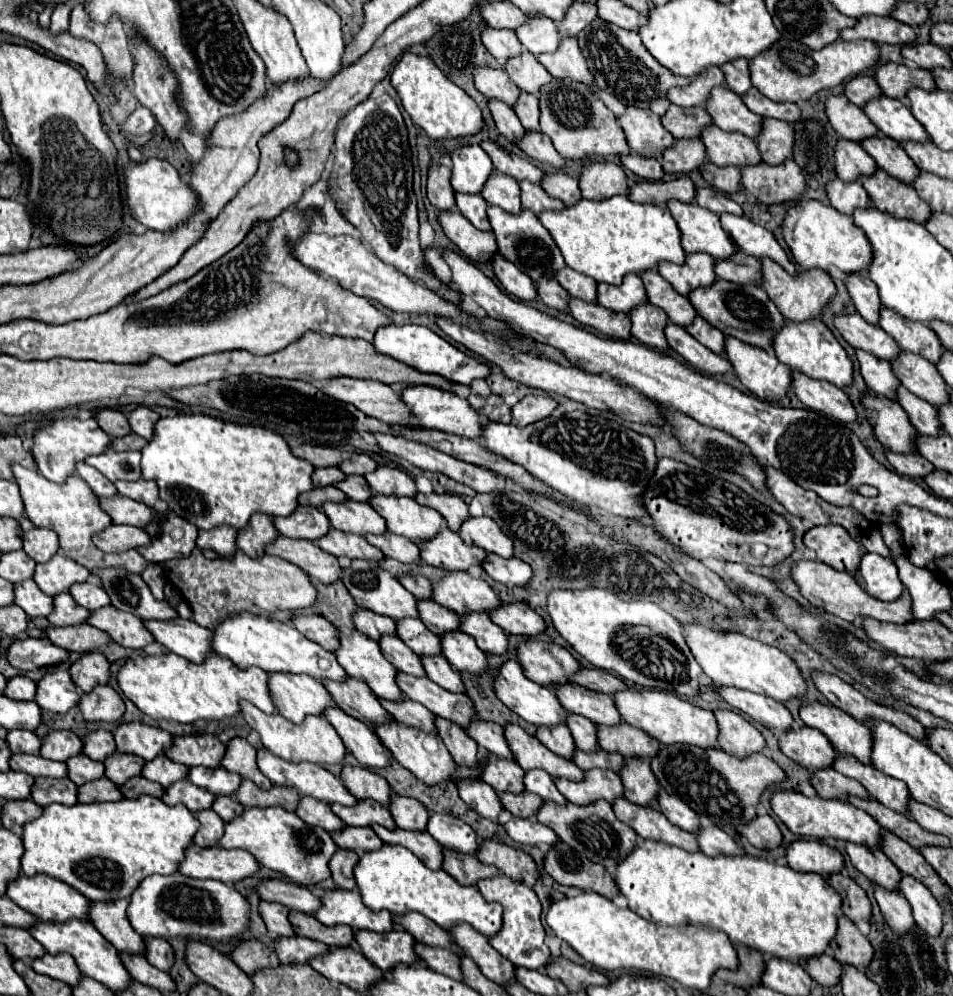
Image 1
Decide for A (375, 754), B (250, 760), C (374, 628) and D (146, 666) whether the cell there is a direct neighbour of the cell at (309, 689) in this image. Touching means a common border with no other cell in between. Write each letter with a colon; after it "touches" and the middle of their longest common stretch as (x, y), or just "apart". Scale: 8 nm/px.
A: touches (328, 708)
B: apart
C: apart
D: touches (271, 694)

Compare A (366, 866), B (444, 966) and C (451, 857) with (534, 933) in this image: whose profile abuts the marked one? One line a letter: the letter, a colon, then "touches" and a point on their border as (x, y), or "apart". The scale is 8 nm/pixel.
A: touches (492, 902)
B: apart
C: touches (487, 878)

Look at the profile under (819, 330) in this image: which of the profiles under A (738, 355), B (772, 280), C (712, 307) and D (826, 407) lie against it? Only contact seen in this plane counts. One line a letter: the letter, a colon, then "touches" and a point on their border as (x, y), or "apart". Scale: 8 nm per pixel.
A: touches (782, 362)
B: touches (802, 321)
C: touches (775, 336)
D: touches (817, 379)

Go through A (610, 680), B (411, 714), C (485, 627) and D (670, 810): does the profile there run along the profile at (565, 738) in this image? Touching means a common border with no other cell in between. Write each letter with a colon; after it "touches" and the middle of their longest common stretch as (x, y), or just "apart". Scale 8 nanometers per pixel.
A: apart
B: apart
C: apart
D: apart

